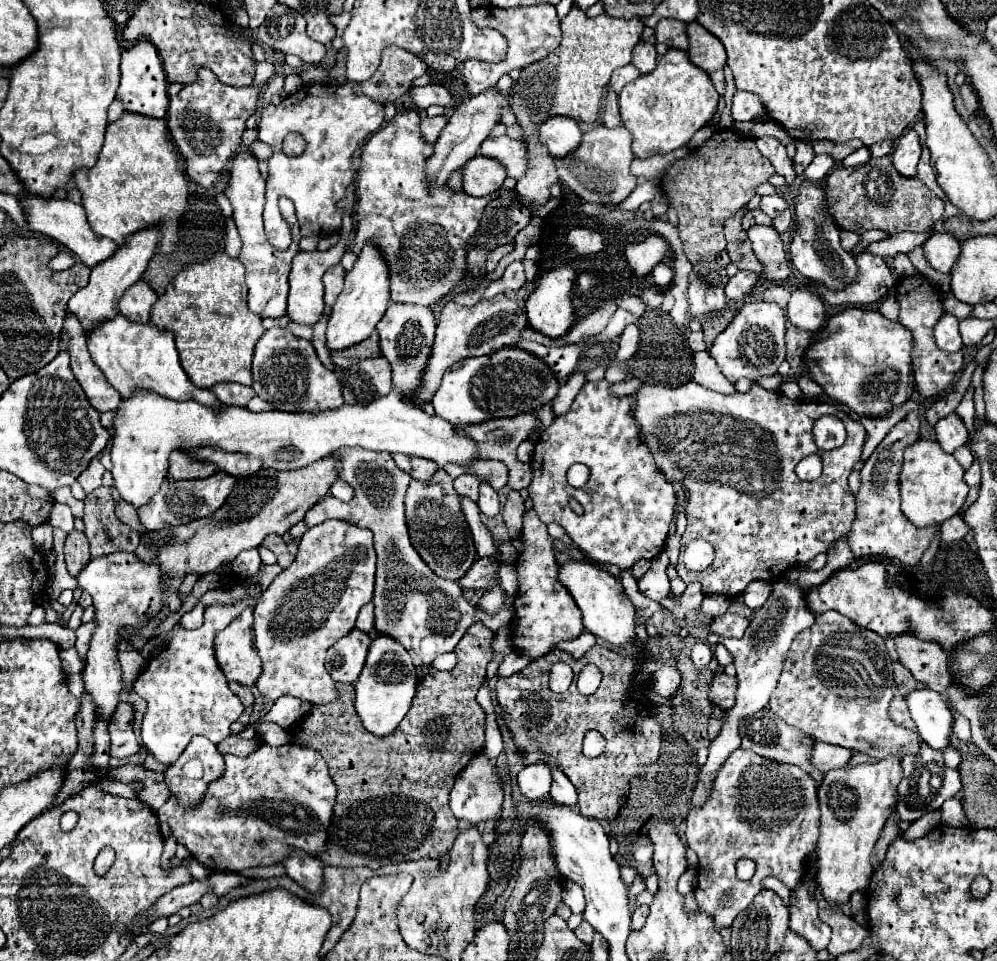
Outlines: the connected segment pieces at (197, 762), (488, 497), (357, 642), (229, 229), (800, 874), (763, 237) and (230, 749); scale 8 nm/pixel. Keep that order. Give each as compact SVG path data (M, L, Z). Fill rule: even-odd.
M195 737L191 739L191 743L185 747L185 751L179 755L177 763L173 763L167 771L165 771L165 783L169 785L171 793L183 803L183 805L197 805L203 795L205 789L211 781L219 779L223 775L223 755L217 751L217 745L211 743L205 737Z
M481 479L479 485L479 501L477 501L481 513L485 513L487 517L495 517L499 513L499 495L497 491L489 485L489 481Z
M353 629L327 651L327 671L335 681L355 683L365 665L371 635Z
M229 217L227 227L225 227L225 253L230 257L238 258L241 251L242 242L239 239L239 233L235 229L235 221Z
M737 749L725 759L721 771L717 771L711 787L711 795L705 799L701 807L691 807L685 819L685 839L687 845L699 855L697 865L697 913L707 913L715 919L715 927L727 929L733 919L749 907L753 897L763 889L763 879L777 877L789 891L797 887L797 883L805 877L805 861L817 849L819 839L819 819L821 809L817 801L817 785L813 777L797 765L777 763L775 759L765 759L753 751ZM739 859L753 859L757 871L751 881L739 881L735 875L735 863ZM723 895L731 895L731 905L721 907L717 901Z
M753 225L747 233L753 243L755 255L763 265L765 279L771 283L783 283L791 273L791 265L779 233L773 227L765 225Z
M229 735L225 741L219 743L219 751L223 755L231 753L231 755L237 755L237 757L251 755L253 751L257 751L257 747L261 747L259 739L241 739L239 735Z

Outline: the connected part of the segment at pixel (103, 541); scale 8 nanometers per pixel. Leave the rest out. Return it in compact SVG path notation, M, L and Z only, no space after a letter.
M99 487L85 499L85 535L91 545L91 557L111 555L117 551L135 551L139 533L115 517L115 503L109 487Z

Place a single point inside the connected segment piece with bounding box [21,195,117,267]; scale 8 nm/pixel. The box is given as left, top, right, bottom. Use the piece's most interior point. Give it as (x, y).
(62, 219)

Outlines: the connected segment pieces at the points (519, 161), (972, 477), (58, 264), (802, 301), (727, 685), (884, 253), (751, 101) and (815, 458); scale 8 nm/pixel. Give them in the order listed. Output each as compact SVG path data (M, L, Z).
M503 135L503 137L487 137L481 143L481 155L491 157L495 161L501 161L505 165L509 177L519 179L521 175L525 175L527 147L525 147L523 141L511 139L507 135Z
M975 461L967 471L965 471L965 483L969 485L969 497L965 507L969 507L971 503L975 503L977 493L979 493L979 485L981 485L981 463Z
M61 251L59 255L55 255L51 261L49 261L49 269L51 271L61 271L61 269L69 269L73 265L73 257L65 251Z
M797 289L793 291L787 305L789 321L809 333L817 333L825 325L825 307L817 293Z
M725 673L715 675L711 685L709 685L709 701L713 705L719 705L723 709L731 709L735 703L735 689L737 689L737 679L727 677Z
M897 233L885 241L885 247L875 247L875 255L881 257L893 257L899 251L909 253L913 247L923 245L923 241L929 237L929 233Z
M749 91L735 93L731 115L735 121L753 121L757 117L763 117L763 119L769 117L769 115L765 115L765 109L761 107L761 99L757 99L757 95L753 95Z
M809 455L809 457L801 459L799 465L795 467L795 473L805 481L817 479L821 475L821 457L819 455Z

